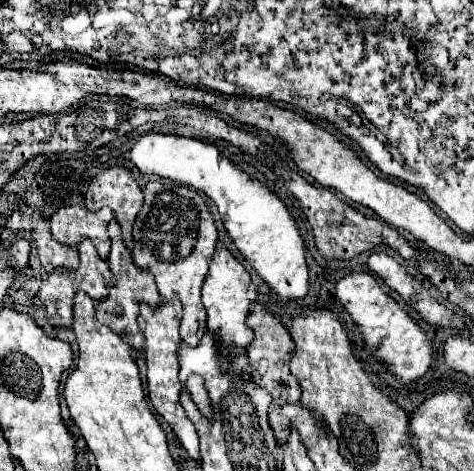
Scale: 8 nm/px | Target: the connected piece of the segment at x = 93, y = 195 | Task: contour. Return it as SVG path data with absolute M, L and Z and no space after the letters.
M112 166L100 172L88 186L86 208L112 208L122 226L124 242L132 250L132 222L142 208L142 188L126 166Z

